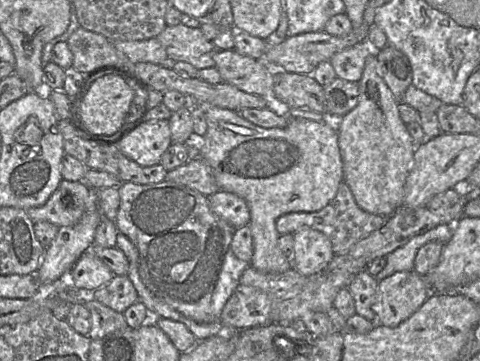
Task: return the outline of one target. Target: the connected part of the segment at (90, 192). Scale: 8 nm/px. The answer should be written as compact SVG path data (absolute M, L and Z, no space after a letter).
M62 179L58 189L47 202L26 210L34 223L47 221L59 227L72 226L79 222L88 209L94 209L97 191L84 181Z

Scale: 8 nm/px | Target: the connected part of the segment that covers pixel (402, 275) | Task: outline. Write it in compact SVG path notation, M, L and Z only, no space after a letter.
M415 271L396 272L378 282L375 313L378 323L396 327L426 301L431 289L424 277Z

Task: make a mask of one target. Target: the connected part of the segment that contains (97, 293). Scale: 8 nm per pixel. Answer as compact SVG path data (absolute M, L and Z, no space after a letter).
M115 275L109 283L94 290L89 296L120 313L139 300L137 291L127 275Z

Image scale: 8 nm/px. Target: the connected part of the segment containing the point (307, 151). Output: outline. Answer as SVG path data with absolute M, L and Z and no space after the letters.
M190 102L190 105L199 107L204 112L206 121L208 123L207 133L201 139L201 143L199 143L200 157L202 157L212 168L219 189L238 195L244 199L248 205L250 211L250 222L248 225L251 229L253 238L253 256L250 266L263 273L282 273L289 270L293 267L293 265L290 261L288 261L278 246L280 234L276 229L276 221L280 216L291 212L319 211L328 205L328 203L335 197L340 184L344 181L343 163L335 123L332 121L316 122L301 118L289 118L288 124L284 128L264 128L251 123L250 121L244 119L239 112L230 109L220 108L206 102Z

